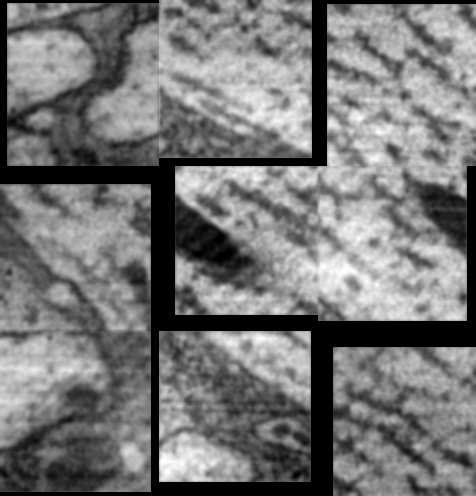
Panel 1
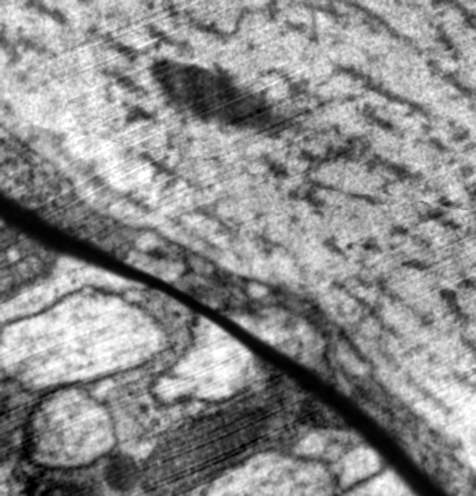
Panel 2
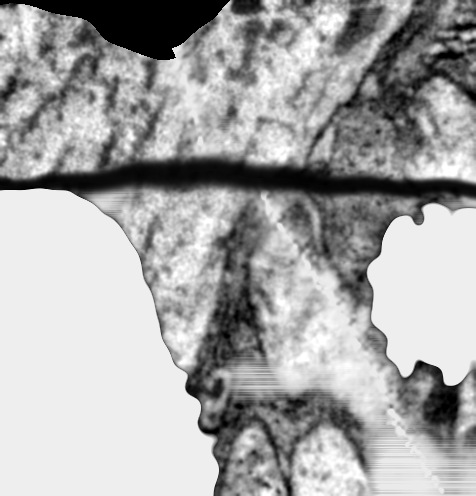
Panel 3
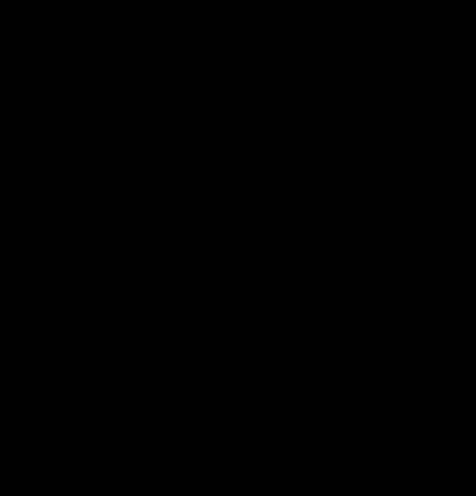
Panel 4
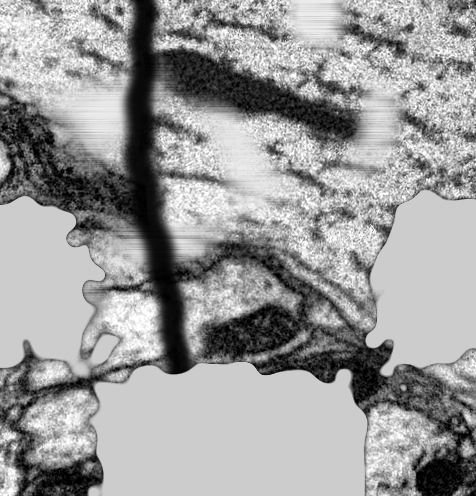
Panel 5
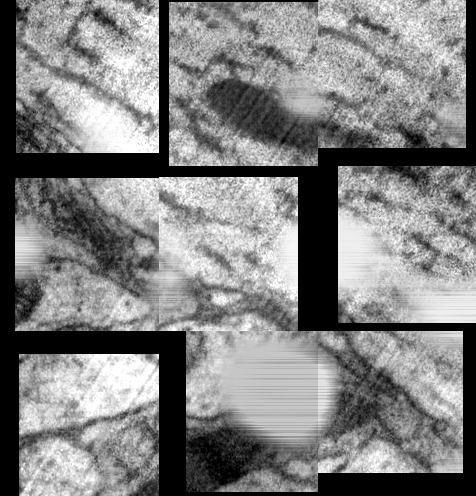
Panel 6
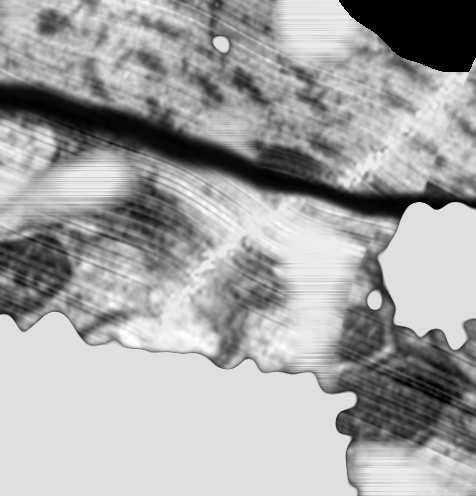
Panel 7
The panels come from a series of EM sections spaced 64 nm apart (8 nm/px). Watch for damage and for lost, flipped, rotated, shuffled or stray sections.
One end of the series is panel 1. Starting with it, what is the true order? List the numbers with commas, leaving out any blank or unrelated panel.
1, 3, 2, 6, 5, 7

